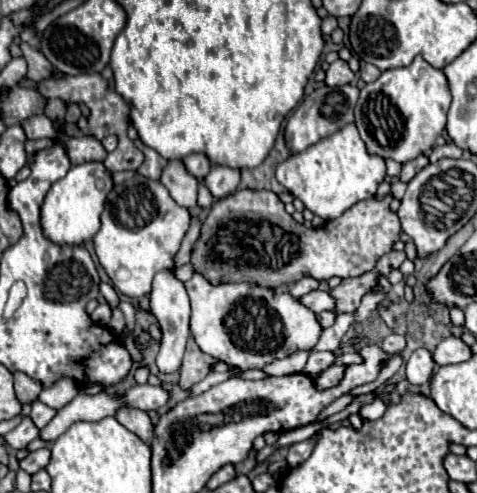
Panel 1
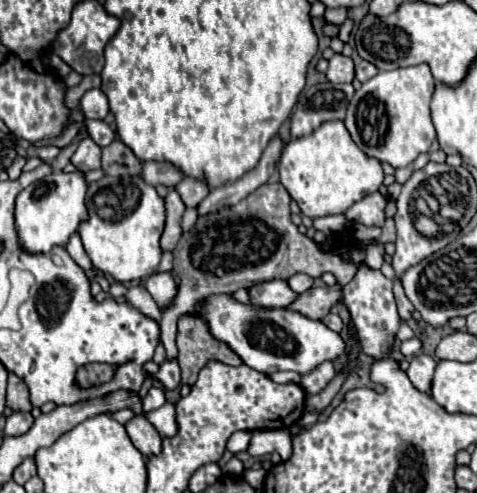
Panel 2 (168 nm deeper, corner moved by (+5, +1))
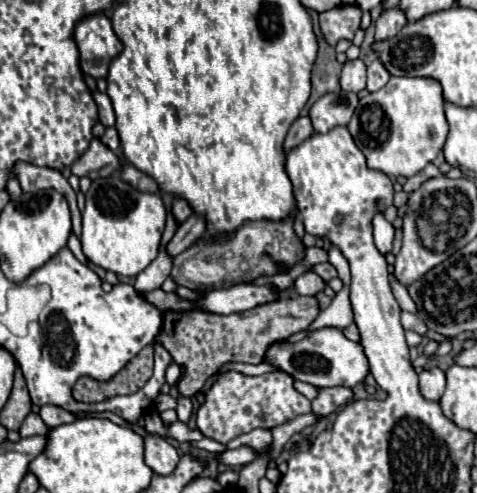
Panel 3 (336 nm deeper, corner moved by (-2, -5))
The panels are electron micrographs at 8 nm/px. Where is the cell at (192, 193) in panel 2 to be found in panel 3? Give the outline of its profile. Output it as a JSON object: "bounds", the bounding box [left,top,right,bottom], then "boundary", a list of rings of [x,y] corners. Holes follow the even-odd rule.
{"bounds":[172,199,192,223],"boundary":[[[174,199],[172,201],[172,215],[178,223],[184,223],[184,219],[188,219],[192,215],[192,209],[184,199]]]}

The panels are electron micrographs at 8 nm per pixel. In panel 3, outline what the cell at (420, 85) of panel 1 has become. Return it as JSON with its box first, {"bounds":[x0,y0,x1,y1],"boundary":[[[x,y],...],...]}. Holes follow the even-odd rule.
{"bounds":[348,77,448,177],"boundary":[[[390,77],[380,91],[360,99],[348,131],[370,169],[382,171],[388,177],[412,177],[438,157],[446,141],[448,121],[444,115],[442,87],[434,79]]]}

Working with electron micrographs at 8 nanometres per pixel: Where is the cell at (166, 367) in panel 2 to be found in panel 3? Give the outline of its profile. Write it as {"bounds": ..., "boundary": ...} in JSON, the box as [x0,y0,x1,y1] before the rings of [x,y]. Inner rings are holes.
{"bounds":[178,397,192,423],"boundary":[[[178,397],[178,419],[182,423],[188,423],[192,417],[192,401],[188,397]]]}

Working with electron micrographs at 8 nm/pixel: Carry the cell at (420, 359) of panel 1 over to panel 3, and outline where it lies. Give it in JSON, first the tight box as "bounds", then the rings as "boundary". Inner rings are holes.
{"bounds":[420,367,446,401],"boundary":[[[430,367],[420,373],[420,393],[424,395],[424,399],[440,401],[440,397],[444,395],[444,387],[446,387],[446,377],[442,369]]]}

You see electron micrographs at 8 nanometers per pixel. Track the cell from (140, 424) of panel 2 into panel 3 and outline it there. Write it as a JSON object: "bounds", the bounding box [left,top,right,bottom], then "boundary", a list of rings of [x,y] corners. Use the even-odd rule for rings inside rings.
{"bounds":[144,435,180,475],"boundary":[[[160,435],[144,437],[144,455],[146,455],[146,465],[158,475],[170,475],[180,461],[176,449]]]}

